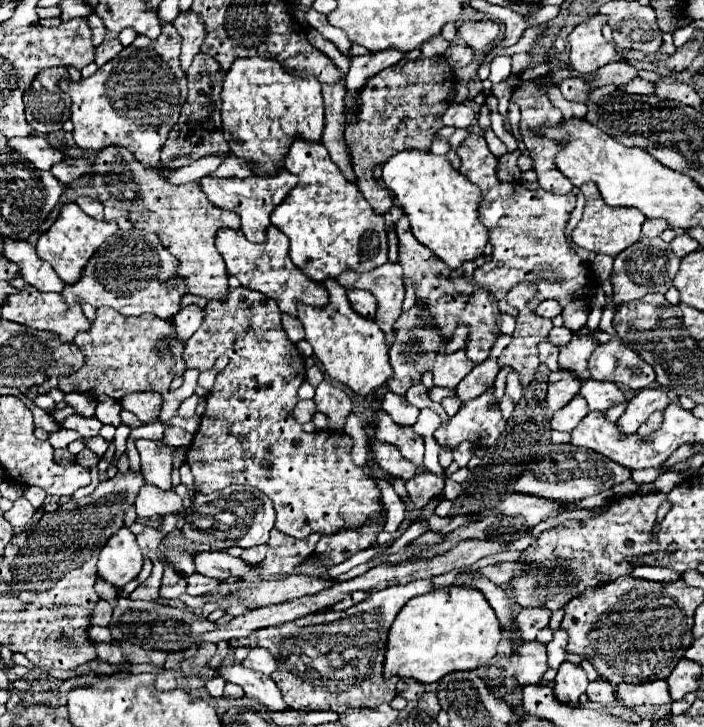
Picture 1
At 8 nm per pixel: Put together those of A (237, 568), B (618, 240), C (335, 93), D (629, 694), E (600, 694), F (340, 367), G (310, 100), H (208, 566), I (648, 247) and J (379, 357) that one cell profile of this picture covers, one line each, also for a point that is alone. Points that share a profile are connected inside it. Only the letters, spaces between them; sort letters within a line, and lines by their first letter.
A H
B
C
D
E
F J
G
I

